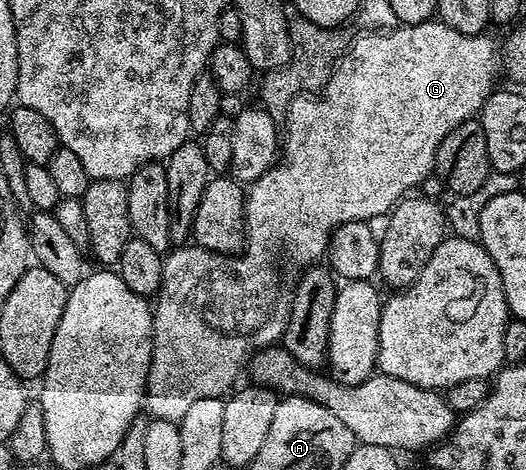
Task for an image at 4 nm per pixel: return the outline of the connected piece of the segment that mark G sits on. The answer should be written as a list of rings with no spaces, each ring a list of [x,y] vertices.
[[[440,21],[410,23],[397,25],[394,28],[394,31],[377,29],[372,33],[358,34],[350,43],[348,51],[337,62],[337,66],[333,68],[331,77],[320,94],[316,97],[309,93],[297,95],[289,102],[289,106],[285,108],[283,120],[283,150],[269,171],[263,173],[263,177],[259,177],[247,187],[243,220],[243,250],[240,253],[220,255],[214,251],[208,251],[206,247],[181,245],[164,256],[161,289],[156,292],[155,302],[152,304],[153,352],[149,366],[149,380],[145,382],[144,406],[152,418],[180,421],[183,413],[187,413],[187,409],[191,409],[195,401],[222,398],[234,386],[232,383],[236,381],[237,374],[243,371],[250,358],[265,347],[274,346],[284,336],[285,323],[289,319],[293,289],[297,286],[297,280],[308,268],[320,264],[326,258],[329,238],[333,236],[333,230],[351,221],[364,223],[374,221],[373,219],[379,218],[380,215],[381,218],[388,216],[402,199],[417,189],[412,187],[419,186],[428,175],[434,174],[435,153],[439,145],[443,145],[443,137],[447,137],[451,129],[480,116],[481,107],[495,90],[493,82],[497,79],[497,71],[499,75],[499,43],[496,43],[489,33],[464,35]]]

